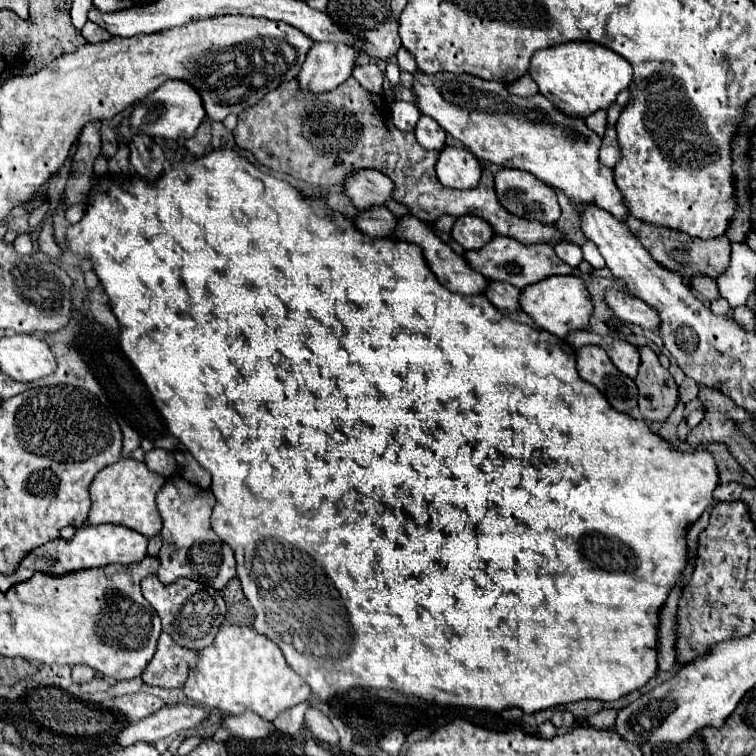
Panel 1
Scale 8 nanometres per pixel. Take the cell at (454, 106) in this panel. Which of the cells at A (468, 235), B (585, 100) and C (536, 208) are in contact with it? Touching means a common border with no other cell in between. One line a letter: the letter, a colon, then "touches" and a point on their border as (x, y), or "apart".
A: apart
B: touches (558, 109)
C: touches (531, 174)

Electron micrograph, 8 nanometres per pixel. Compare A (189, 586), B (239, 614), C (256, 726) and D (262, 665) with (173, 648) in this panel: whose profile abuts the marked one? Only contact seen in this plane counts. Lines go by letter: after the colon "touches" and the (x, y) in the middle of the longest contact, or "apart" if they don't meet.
A: touches (178, 642)
B: apart
C: apart
D: touches (189, 669)

